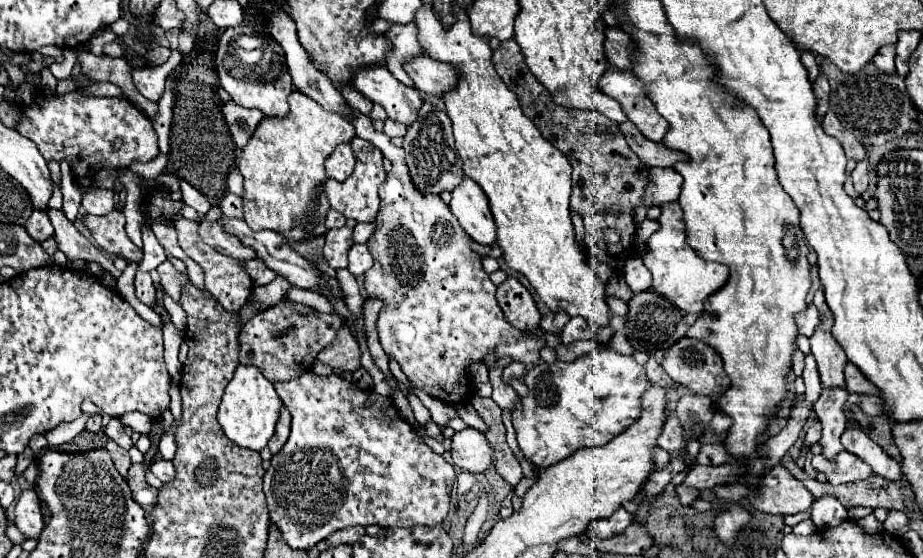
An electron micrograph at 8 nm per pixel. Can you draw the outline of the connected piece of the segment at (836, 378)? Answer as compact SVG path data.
M822 289L816 291L814 295L814 305L820 311L820 325L816 327L814 335L810 337L812 353L816 359L816 369L822 381L824 389L830 387L842 387L844 385L844 365L846 365L846 355L842 353L842 347L834 341L830 329L832 329L832 313L824 301Z

